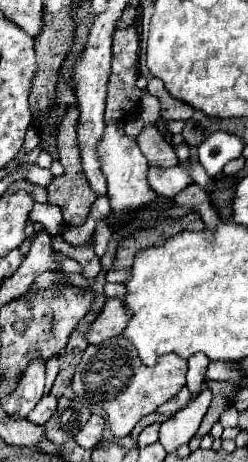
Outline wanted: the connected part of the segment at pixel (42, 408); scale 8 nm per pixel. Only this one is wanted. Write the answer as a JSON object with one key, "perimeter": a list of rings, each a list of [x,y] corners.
{"perimeter":[[[44,395],[40,399],[40,403],[34,407],[34,411],[28,415],[28,421],[36,423],[36,425],[44,425],[54,415],[56,405],[58,405],[58,399],[54,395]]]}

